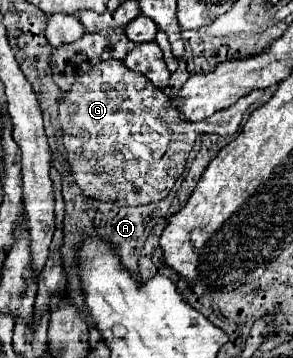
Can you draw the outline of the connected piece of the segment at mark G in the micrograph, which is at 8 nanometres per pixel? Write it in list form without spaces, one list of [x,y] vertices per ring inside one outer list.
[[[121,60],[99,62],[89,72],[81,74],[77,82],[73,82],[73,86],[59,104],[63,146],[67,150],[67,162],[73,172],[73,178],[81,192],[85,192],[93,200],[121,202],[121,206],[141,206],[159,202],[167,198],[175,180],[183,174],[195,138],[199,134],[233,136],[239,130],[245,110],[261,96],[263,90],[253,90],[249,96],[243,96],[227,110],[219,110],[211,118],[205,118],[201,122],[189,122],[179,118],[177,108],[171,106],[171,98],[163,90],[157,90],[143,74],[127,70]]]

